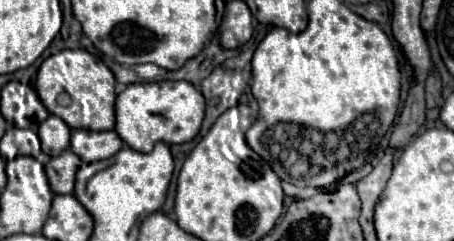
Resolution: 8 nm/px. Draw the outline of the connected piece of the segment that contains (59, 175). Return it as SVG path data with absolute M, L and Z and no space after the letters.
M64 150L60 156L50 158L50 162L44 166L50 190L54 194L72 194L78 166L80 158L72 150Z

